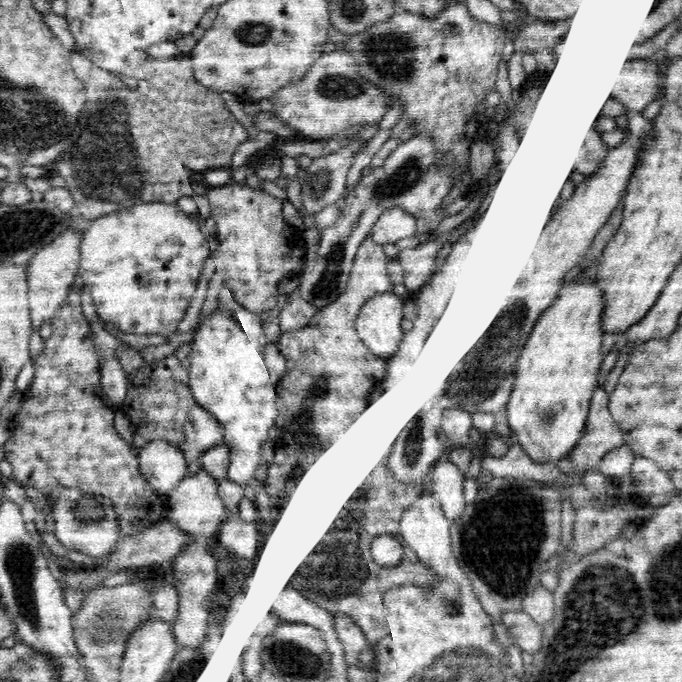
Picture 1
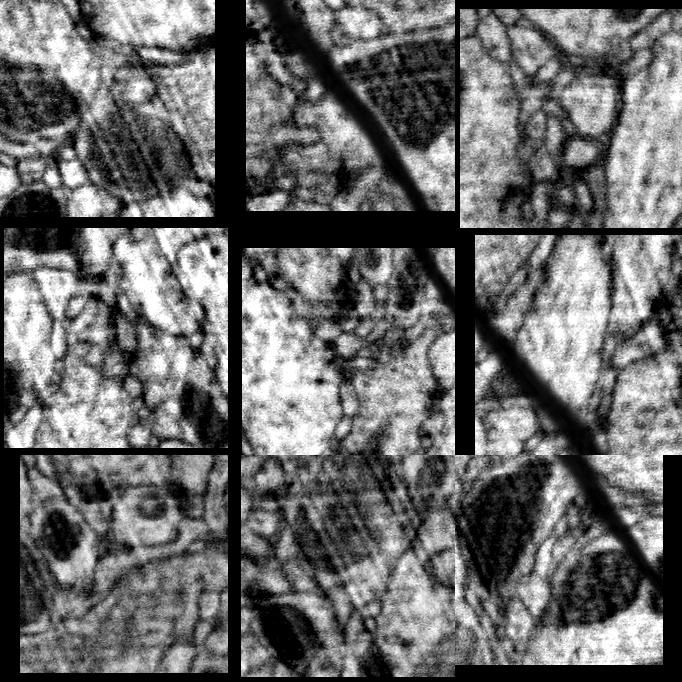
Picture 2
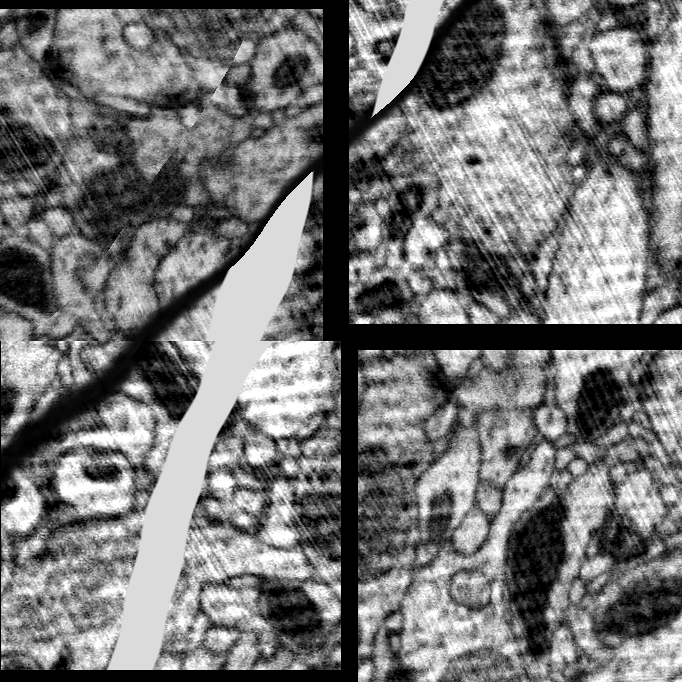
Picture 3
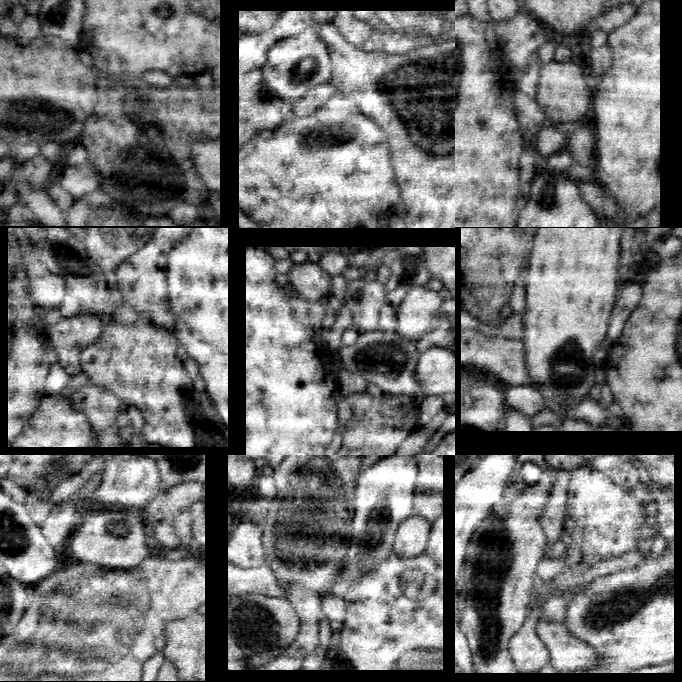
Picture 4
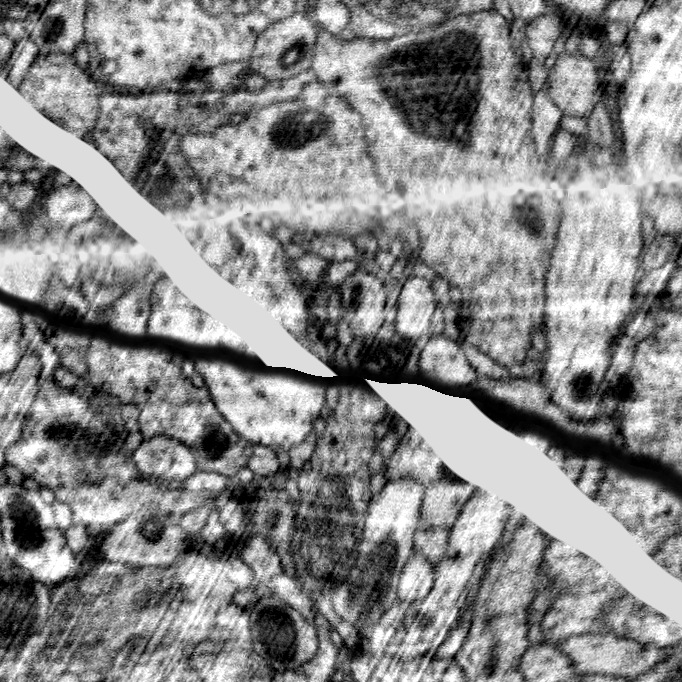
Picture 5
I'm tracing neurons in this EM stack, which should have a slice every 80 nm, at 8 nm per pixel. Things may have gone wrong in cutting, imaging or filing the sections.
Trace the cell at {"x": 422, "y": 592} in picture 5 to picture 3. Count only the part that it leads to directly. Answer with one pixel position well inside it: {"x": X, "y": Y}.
{"x": 468, "y": 539}

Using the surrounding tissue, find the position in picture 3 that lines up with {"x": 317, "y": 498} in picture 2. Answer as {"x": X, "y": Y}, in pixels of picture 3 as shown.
{"x": 311, "y": 482}

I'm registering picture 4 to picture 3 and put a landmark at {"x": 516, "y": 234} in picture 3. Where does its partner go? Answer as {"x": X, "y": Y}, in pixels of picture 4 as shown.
{"x": 496, "y": 245}

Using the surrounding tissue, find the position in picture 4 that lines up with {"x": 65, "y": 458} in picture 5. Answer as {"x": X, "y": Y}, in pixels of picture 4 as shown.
{"x": 38, "y": 464}

